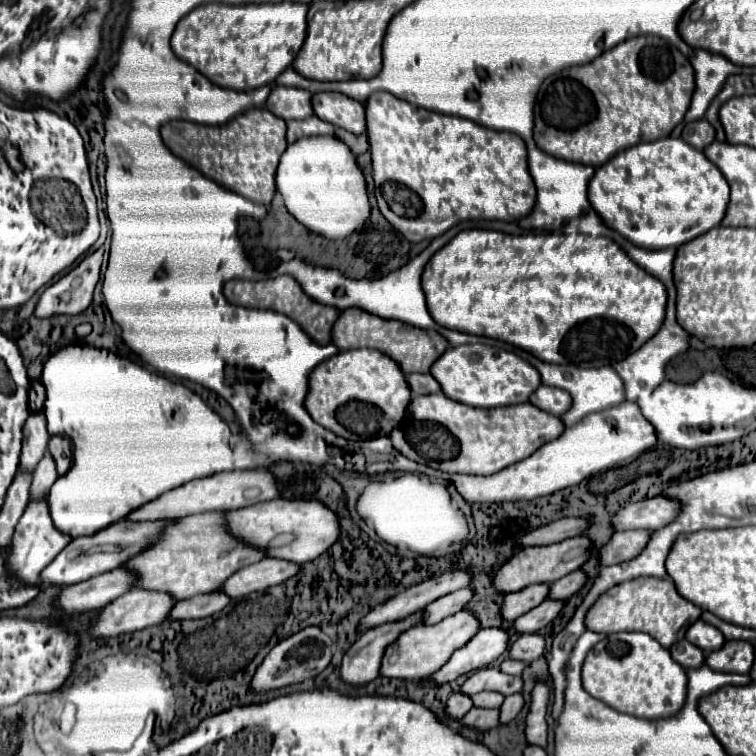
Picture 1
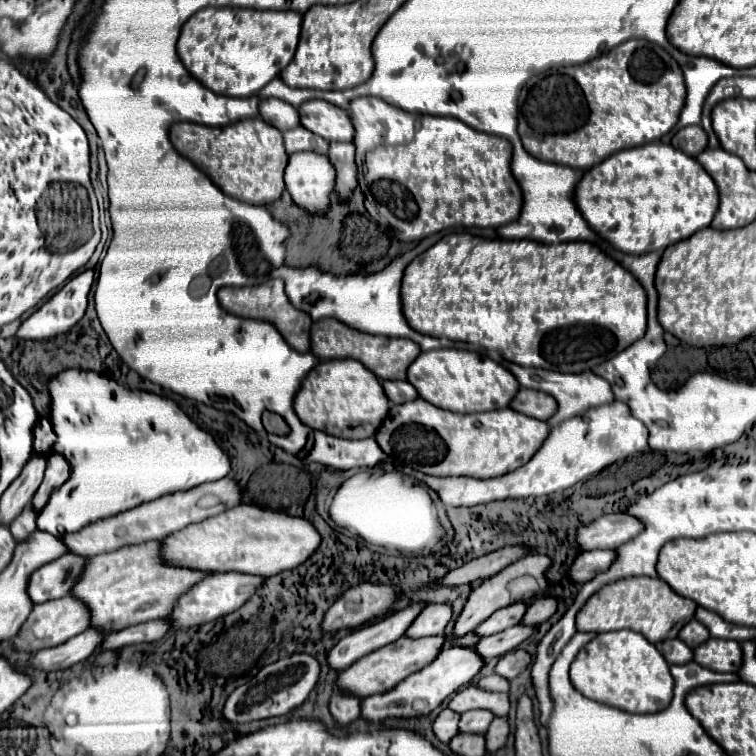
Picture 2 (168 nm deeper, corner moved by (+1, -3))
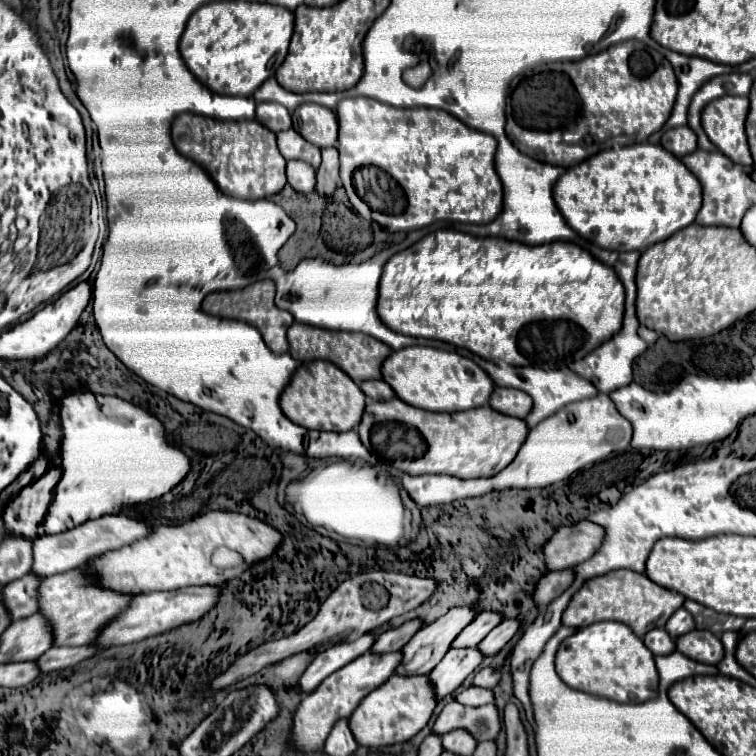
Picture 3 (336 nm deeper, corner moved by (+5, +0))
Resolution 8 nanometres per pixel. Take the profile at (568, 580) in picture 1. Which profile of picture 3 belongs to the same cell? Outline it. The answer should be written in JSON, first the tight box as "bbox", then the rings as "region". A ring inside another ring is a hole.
{"bbox":[477,619,521,655],"region":[[[505,619],[501,625],[497,625],[477,647],[487,655],[495,655],[499,649],[503,649],[503,645],[517,633],[517,629],[521,627],[519,619]]]}

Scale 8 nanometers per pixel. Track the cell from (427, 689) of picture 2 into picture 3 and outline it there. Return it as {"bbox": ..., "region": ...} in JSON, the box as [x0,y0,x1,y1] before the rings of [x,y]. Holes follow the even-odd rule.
{"bbox":[349,675,435,747],"region":[[[393,675],[381,687],[371,691],[359,707],[349,717],[349,727],[355,739],[365,747],[385,747],[393,743],[403,743],[411,739],[417,731],[421,731],[435,705],[435,687],[429,675]]]}

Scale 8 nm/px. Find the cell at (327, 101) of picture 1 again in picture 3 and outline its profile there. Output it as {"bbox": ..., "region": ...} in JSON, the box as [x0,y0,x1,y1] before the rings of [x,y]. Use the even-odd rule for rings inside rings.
{"bbox":[293,103,339,149],"region":[[[317,103],[299,105],[293,111],[293,129],[321,149],[333,147],[339,137],[337,115]]]}

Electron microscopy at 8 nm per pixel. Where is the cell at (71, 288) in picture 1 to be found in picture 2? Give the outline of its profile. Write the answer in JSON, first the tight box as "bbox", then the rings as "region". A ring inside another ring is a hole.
{"bbox":[17,270,93,340],"region":[[[85,270],[81,274],[77,274],[73,280],[69,280],[55,296],[51,296],[51,300],[47,300],[35,314],[31,314],[17,330],[17,338],[21,340],[49,340],[55,338],[59,334],[69,332],[85,314],[87,308],[87,296],[93,284],[93,272]]]}

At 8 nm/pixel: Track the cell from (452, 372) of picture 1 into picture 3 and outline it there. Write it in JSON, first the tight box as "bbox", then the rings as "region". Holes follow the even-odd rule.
{"bbox":[381,347,495,411],"region":[[[405,347],[393,351],[381,367],[383,379],[393,387],[399,399],[429,411],[465,411],[473,407],[487,405],[495,383],[485,375],[485,371],[469,357],[463,357],[455,351],[443,351],[435,347]]]}

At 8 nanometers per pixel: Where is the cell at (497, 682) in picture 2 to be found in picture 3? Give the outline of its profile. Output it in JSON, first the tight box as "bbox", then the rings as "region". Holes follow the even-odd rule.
{"bbox":[455,685,493,707],"region":[[[469,685],[467,689],[463,689],[457,697],[455,697],[459,703],[463,705],[469,705],[469,707],[479,707],[479,705],[485,705],[485,703],[493,703],[493,689],[487,689],[487,687],[473,687]]]}

